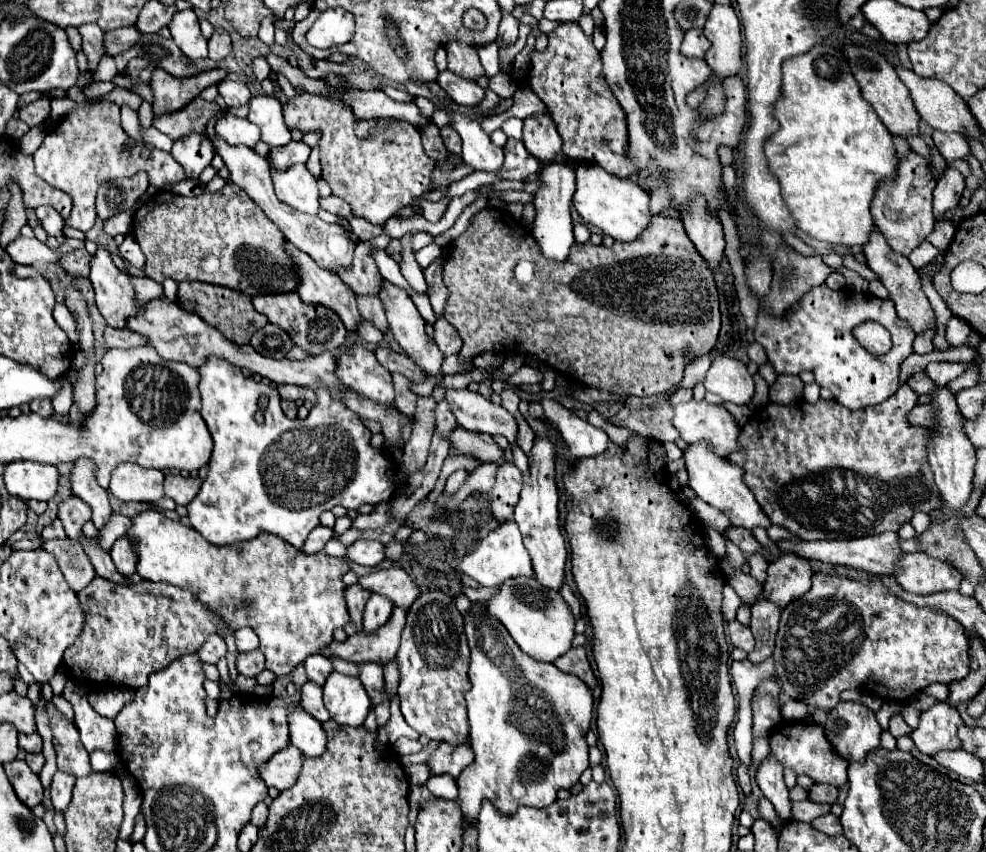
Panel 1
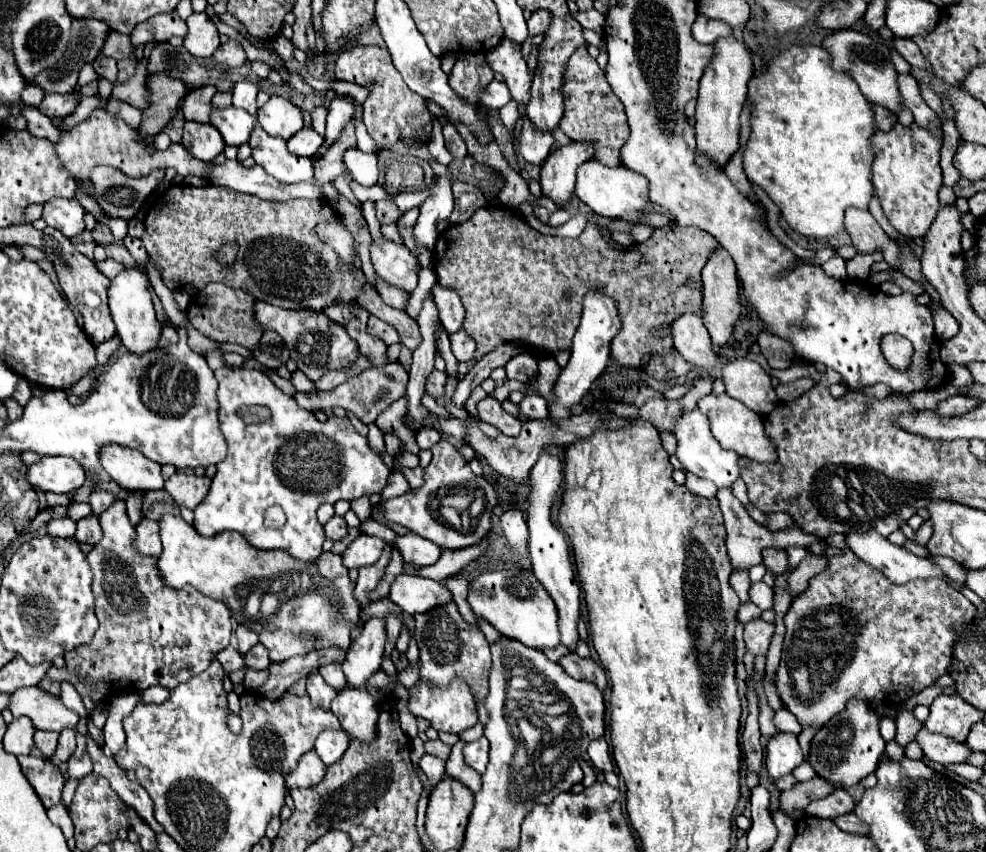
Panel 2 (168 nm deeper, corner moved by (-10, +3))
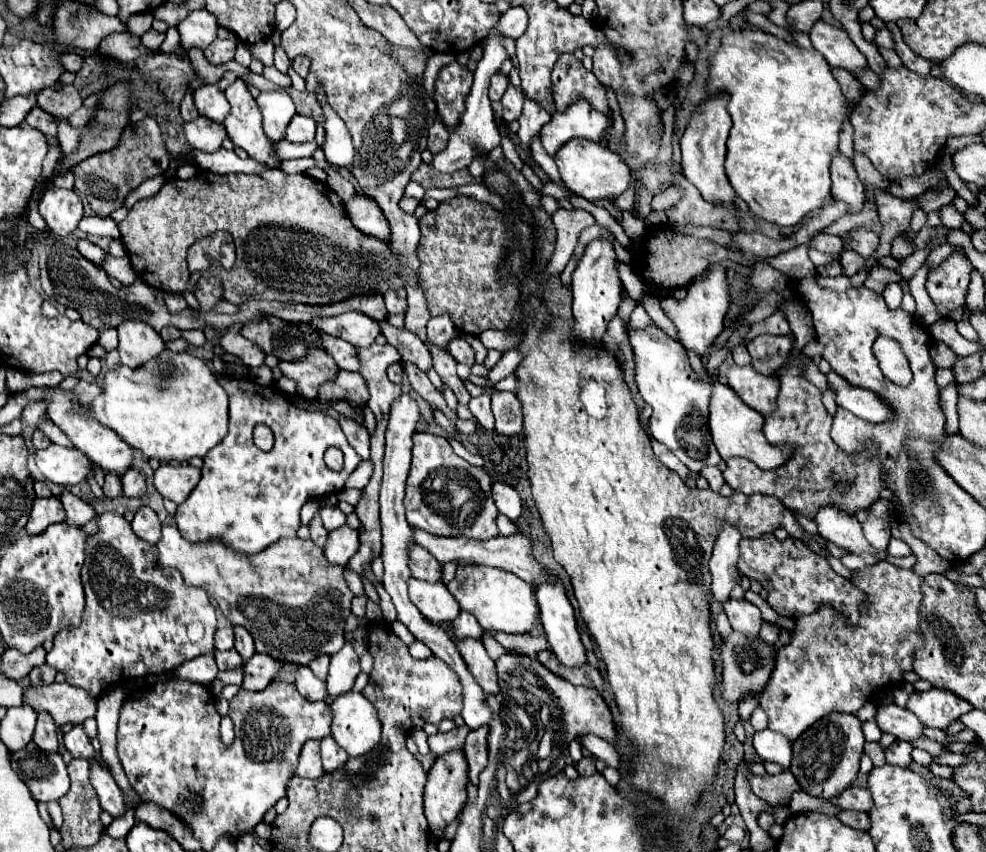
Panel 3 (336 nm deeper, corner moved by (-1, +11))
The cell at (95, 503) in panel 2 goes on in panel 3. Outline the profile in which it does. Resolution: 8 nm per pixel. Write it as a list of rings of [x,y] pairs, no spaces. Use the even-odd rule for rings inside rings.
[[[109,472],[109,474],[105,476],[103,494],[105,494],[107,498],[117,498],[117,496],[123,494],[123,490],[121,490],[121,476],[119,476],[119,474],[111,474],[111,472]]]

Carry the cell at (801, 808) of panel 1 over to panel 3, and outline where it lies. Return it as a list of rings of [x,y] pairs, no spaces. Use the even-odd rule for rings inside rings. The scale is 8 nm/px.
[[[845,788],[839,796],[833,796],[829,800],[833,806],[841,808],[841,810],[863,810],[867,812],[871,808],[871,794],[867,788]]]

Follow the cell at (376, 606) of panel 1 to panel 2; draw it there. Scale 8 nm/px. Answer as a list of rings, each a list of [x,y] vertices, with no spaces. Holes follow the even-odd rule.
[[[372,618],[364,624],[362,634],[352,640],[342,662],[346,682],[350,688],[364,688],[368,678],[380,670],[386,640],[386,620]]]

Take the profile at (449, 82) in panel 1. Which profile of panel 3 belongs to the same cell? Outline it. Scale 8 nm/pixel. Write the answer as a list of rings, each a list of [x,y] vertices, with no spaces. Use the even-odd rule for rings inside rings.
[[[497,72],[497,74],[491,78],[489,98],[491,98],[491,100],[501,100],[501,96],[503,96],[505,90],[507,90],[507,84],[509,84],[509,78],[503,76],[501,72]]]

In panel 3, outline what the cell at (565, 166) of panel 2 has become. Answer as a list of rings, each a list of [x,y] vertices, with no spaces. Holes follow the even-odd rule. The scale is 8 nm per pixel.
[[[577,100],[565,112],[555,112],[551,122],[541,128],[541,144],[553,158],[563,144],[573,138],[585,138],[599,142],[603,130],[609,126],[609,118],[597,112],[589,102]]]

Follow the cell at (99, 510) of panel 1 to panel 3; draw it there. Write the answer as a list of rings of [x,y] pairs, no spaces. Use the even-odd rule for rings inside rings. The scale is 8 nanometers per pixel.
[[[103,512],[99,518],[97,518],[97,532],[91,534],[85,542],[85,552],[87,552],[87,558],[85,558],[85,564],[81,568],[81,582],[83,582],[83,588],[85,588],[85,610],[83,610],[83,620],[77,628],[73,630],[63,630],[59,632],[59,636],[55,638],[55,644],[53,644],[53,650],[47,654],[47,664],[57,668],[59,672],[63,672],[67,676],[67,682],[71,686],[77,686],[77,688],[83,688],[91,698],[98,700],[98,698],[122,684],[124,678],[145,678],[149,674],[155,674],[155,676],[161,676],[169,670],[175,670],[177,666],[181,666],[183,662],[187,660],[193,660],[195,656],[203,656],[207,652],[215,652],[215,630],[217,630],[217,618],[215,618],[215,608],[211,606],[209,602],[209,596],[203,588],[195,588],[195,586],[187,586],[183,580],[181,580],[181,574],[177,570],[165,570],[165,568],[159,568],[157,564],[157,548],[147,544],[145,540],[139,540],[133,530],[131,530],[131,524],[117,512]]]

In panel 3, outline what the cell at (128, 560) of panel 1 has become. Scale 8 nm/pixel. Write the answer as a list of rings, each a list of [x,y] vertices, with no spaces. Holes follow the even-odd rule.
[[[141,506],[141,508],[135,512],[135,518],[133,518],[131,526],[133,526],[133,532],[135,532],[141,540],[145,540],[145,542],[149,542],[149,544],[157,544],[157,540],[159,540],[159,536],[161,536],[161,520],[157,518],[157,514],[155,514],[151,508]]]

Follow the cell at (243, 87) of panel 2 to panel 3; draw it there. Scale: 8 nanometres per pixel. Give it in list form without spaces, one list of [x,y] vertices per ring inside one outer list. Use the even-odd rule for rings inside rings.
[[[235,80],[225,90],[225,96],[231,104],[231,114],[225,120],[231,142],[243,148],[255,162],[267,168],[279,168],[283,160],[275,154],[275,142],[263,132],[261,112],[255,104],[255,98],[249,94],[245,80]]]

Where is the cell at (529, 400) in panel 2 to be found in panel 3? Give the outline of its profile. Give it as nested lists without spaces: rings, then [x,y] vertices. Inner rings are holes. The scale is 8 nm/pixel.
[[[497,392],[491,394],[491,408],[495,416],[495,430],[499,434],[523,434],[523,412],[515,392]]]

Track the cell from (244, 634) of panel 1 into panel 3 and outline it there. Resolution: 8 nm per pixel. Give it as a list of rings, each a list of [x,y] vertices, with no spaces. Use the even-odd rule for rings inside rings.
[[[233,626],[229,628],[223,628],[223,630],[217,630],[215,634],[215,648],[217,650],[229,650],[235,642],[235,632],[233,632]]]

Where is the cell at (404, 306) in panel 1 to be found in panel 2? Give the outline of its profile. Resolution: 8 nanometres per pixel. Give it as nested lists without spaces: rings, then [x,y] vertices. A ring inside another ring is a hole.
[[[384,236],[378,240],[372,240],[370,244],[370,256],[372,256],[372,264],[376,274],[392,284],[392,286],[400,286],[408,292],[412,292],[418,284],[418,262],[414,258],[414,254],[398,242],[386,240]]]

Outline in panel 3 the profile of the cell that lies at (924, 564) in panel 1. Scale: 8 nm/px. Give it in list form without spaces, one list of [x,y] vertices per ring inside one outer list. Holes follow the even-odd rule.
[[[829,506],[821,508],[815,516],[815,522],[819,526],[819,534],[827,542],[837,544],[851,554],[869,554],[869,556],[875,556],[877,560],[887,560],[889,556],[887,550],[873,548],[863,534],[861,522],[843,510],[829,508]]]

